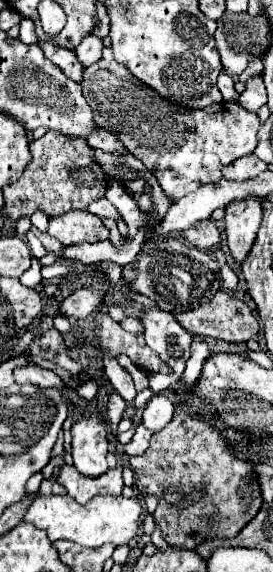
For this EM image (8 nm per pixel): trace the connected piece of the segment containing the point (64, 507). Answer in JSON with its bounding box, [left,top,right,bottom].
[23,495,141,547]

